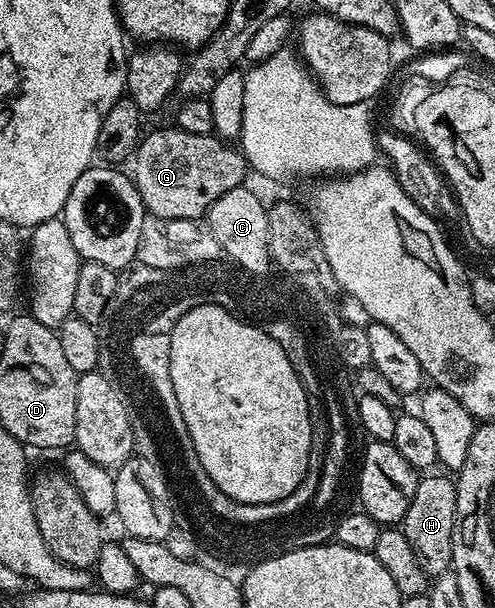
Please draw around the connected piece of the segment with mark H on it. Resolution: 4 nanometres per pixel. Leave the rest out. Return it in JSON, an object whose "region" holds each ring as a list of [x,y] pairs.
{"region":[[[424,475],[416,482],[416,490],[414,491],[414,499],[410,499],[410,507],[406,511],[402,522],[402,528],[406,539],[410,539],[410,547],[414,550],[414,556],[418,558],[418,564],[421,565],[422,571],[426,571],[426,575],[429,579],[435,579],[442,576],[442,574],[449,572],[452,567],[452,548],[454,547],[454,523],[456,522],[456,508],[458,507],[458,495],[456,494],[456,483],[451,476],[448,477],[428,477],[432,475]]]}

